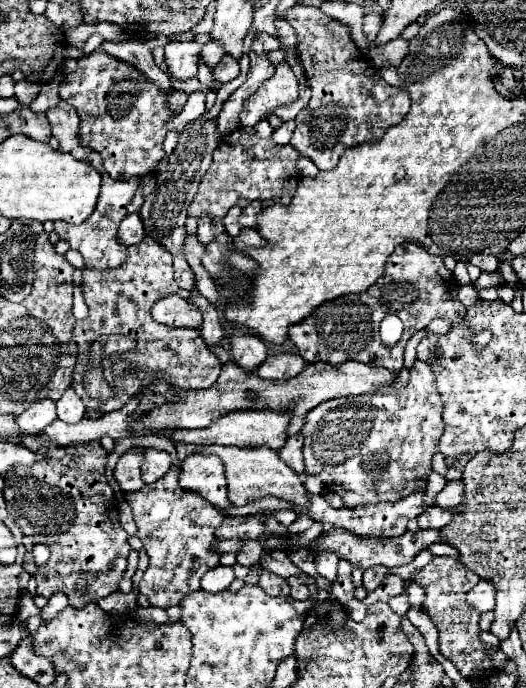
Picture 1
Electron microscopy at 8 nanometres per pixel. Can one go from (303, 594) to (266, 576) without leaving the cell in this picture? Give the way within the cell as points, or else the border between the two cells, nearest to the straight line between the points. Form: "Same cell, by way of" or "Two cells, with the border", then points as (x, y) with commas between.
Two cells, with the border (286, 579), (287, 584), (290, 586), (290, 597)

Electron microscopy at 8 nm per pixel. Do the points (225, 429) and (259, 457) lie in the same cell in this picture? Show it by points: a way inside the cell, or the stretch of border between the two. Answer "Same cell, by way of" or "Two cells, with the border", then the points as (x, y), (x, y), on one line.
Two cells, with the border (175, 445), (180, 443), (184, 445), (192, 445), (194, 447), (209, 447), (212, 445), (237, 445), (241, 448), (269, 447), (273, 450), (278, 451)

